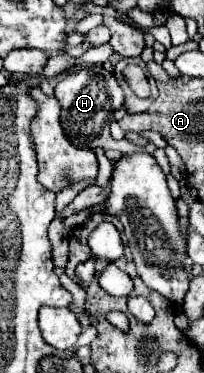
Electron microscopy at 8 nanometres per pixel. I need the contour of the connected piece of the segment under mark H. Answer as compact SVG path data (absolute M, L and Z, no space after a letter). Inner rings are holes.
M86 67L82 71L68 73L58 81L54 95L62 105L62 113L60 113L62 127L74 145L86 147L86 149L102 147L102 149L122 151L124 141L116 141L110 135L110 123L112 123L114 111L120 109L124 103L124 91L118 79L110 71L94 71Z

